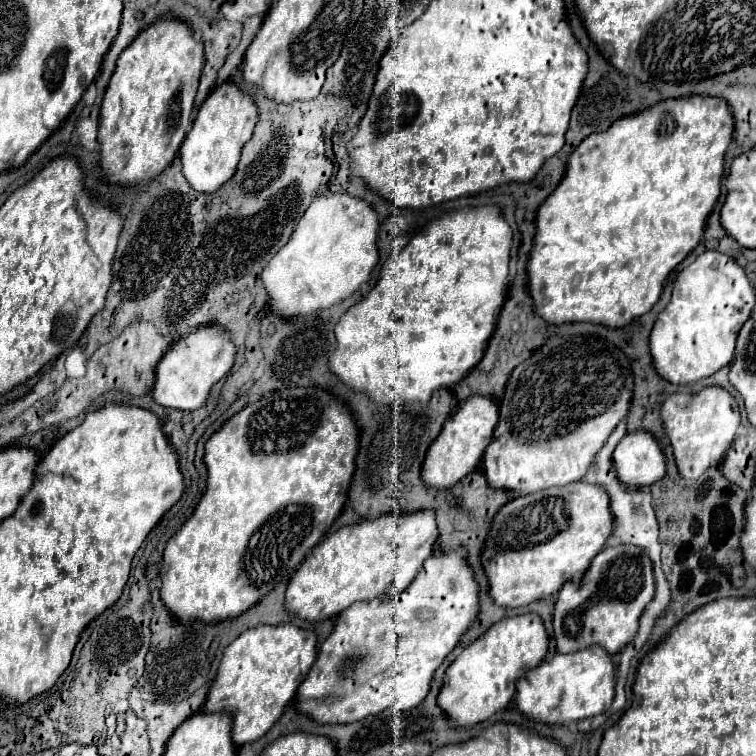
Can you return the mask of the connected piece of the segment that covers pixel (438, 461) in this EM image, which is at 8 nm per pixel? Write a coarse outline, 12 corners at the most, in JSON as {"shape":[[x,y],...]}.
{"shape":[[470,396],[426,452],[424,484],[454,486],[482,460],[492,398]]}

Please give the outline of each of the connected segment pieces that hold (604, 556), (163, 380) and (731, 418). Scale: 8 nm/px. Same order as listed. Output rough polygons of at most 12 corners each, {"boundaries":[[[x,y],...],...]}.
{"boundaries":[[[640,546],[600,550],[554,608],[560,654],[620,652],[656,590]],[[226,328],[180,336],[156,366],[152,396],[198,410],[234,366]],[[722,386],[666,398],[678,472],[696,480],[740,426]]]}

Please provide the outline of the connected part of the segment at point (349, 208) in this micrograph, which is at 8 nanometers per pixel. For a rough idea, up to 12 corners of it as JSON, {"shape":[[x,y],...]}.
{"shape":[[318,196],[262,280],[290,318],[342,302],[378,264],[378,216]]}

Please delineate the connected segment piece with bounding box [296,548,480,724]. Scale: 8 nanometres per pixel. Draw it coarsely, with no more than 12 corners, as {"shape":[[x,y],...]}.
{"shape":[[464,548],[338,616],[296,692],[320,724],[418,706],[474,624]]}

